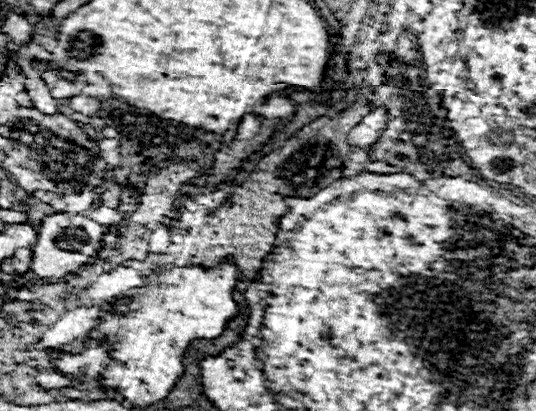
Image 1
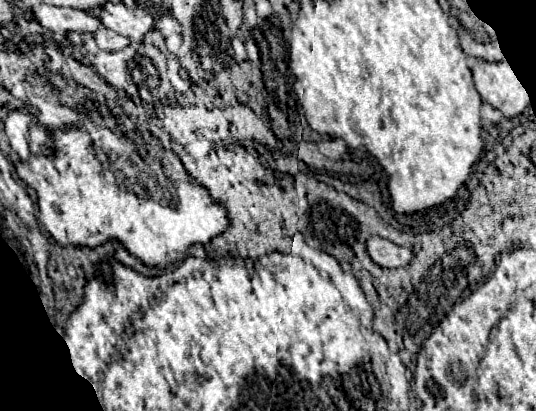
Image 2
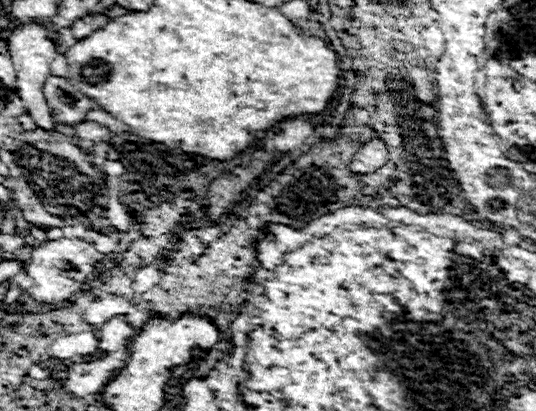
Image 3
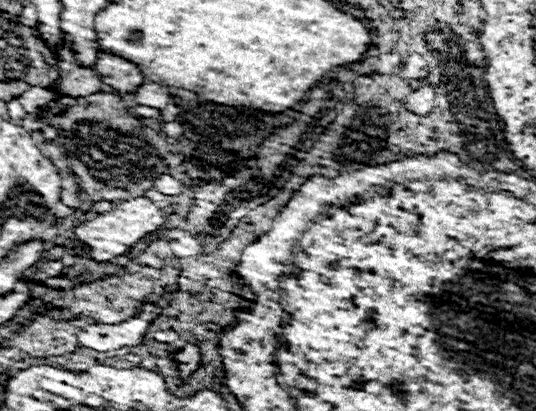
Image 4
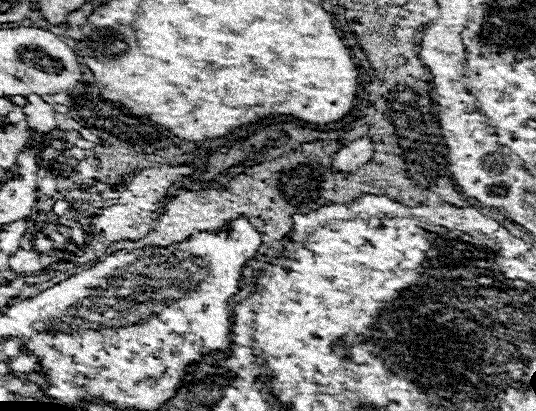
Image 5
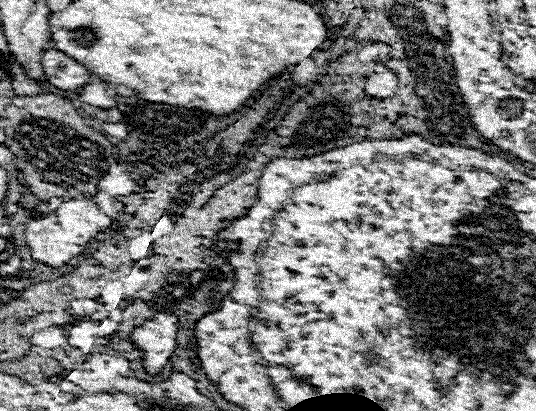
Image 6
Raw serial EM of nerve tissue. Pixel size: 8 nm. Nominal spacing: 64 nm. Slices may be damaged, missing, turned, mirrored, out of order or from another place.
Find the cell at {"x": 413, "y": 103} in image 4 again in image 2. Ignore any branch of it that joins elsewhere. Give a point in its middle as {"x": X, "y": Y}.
{"x": 387, "y": 254}

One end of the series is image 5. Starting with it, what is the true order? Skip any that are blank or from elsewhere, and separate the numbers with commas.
5, 2, 1, 3, 6, 4

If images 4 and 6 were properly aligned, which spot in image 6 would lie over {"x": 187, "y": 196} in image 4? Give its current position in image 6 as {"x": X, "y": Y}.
{"x": 140, "y": 194}

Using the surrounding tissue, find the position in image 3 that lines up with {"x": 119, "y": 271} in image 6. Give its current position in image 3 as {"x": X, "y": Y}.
{"x": 119, "y": 308}

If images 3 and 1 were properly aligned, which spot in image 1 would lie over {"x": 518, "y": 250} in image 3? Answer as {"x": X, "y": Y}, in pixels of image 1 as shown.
{"x": 524, "y": 205}

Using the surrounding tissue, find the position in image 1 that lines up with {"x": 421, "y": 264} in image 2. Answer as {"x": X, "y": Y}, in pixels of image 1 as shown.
{"x": 391, "y": 113}

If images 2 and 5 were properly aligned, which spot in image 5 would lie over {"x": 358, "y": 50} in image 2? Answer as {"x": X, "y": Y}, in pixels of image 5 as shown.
{"x": 174, "y": 56}

